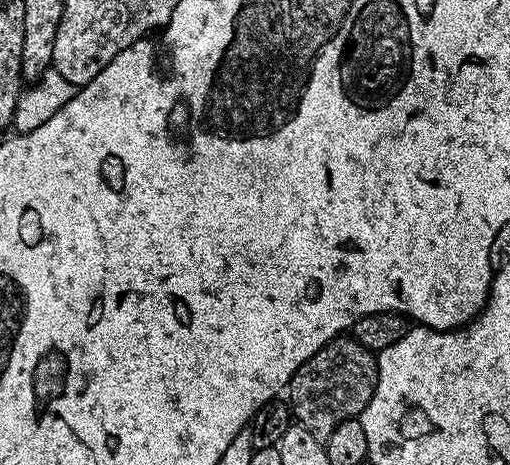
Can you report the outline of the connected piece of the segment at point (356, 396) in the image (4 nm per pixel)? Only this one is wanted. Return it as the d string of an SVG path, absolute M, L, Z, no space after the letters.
M342 335L333 338L289 381L287 404L296 424L307 427L315 439L325 442L339 427L339 423L360 418L377 386L377 359L375 353L354 340L352 336Z

